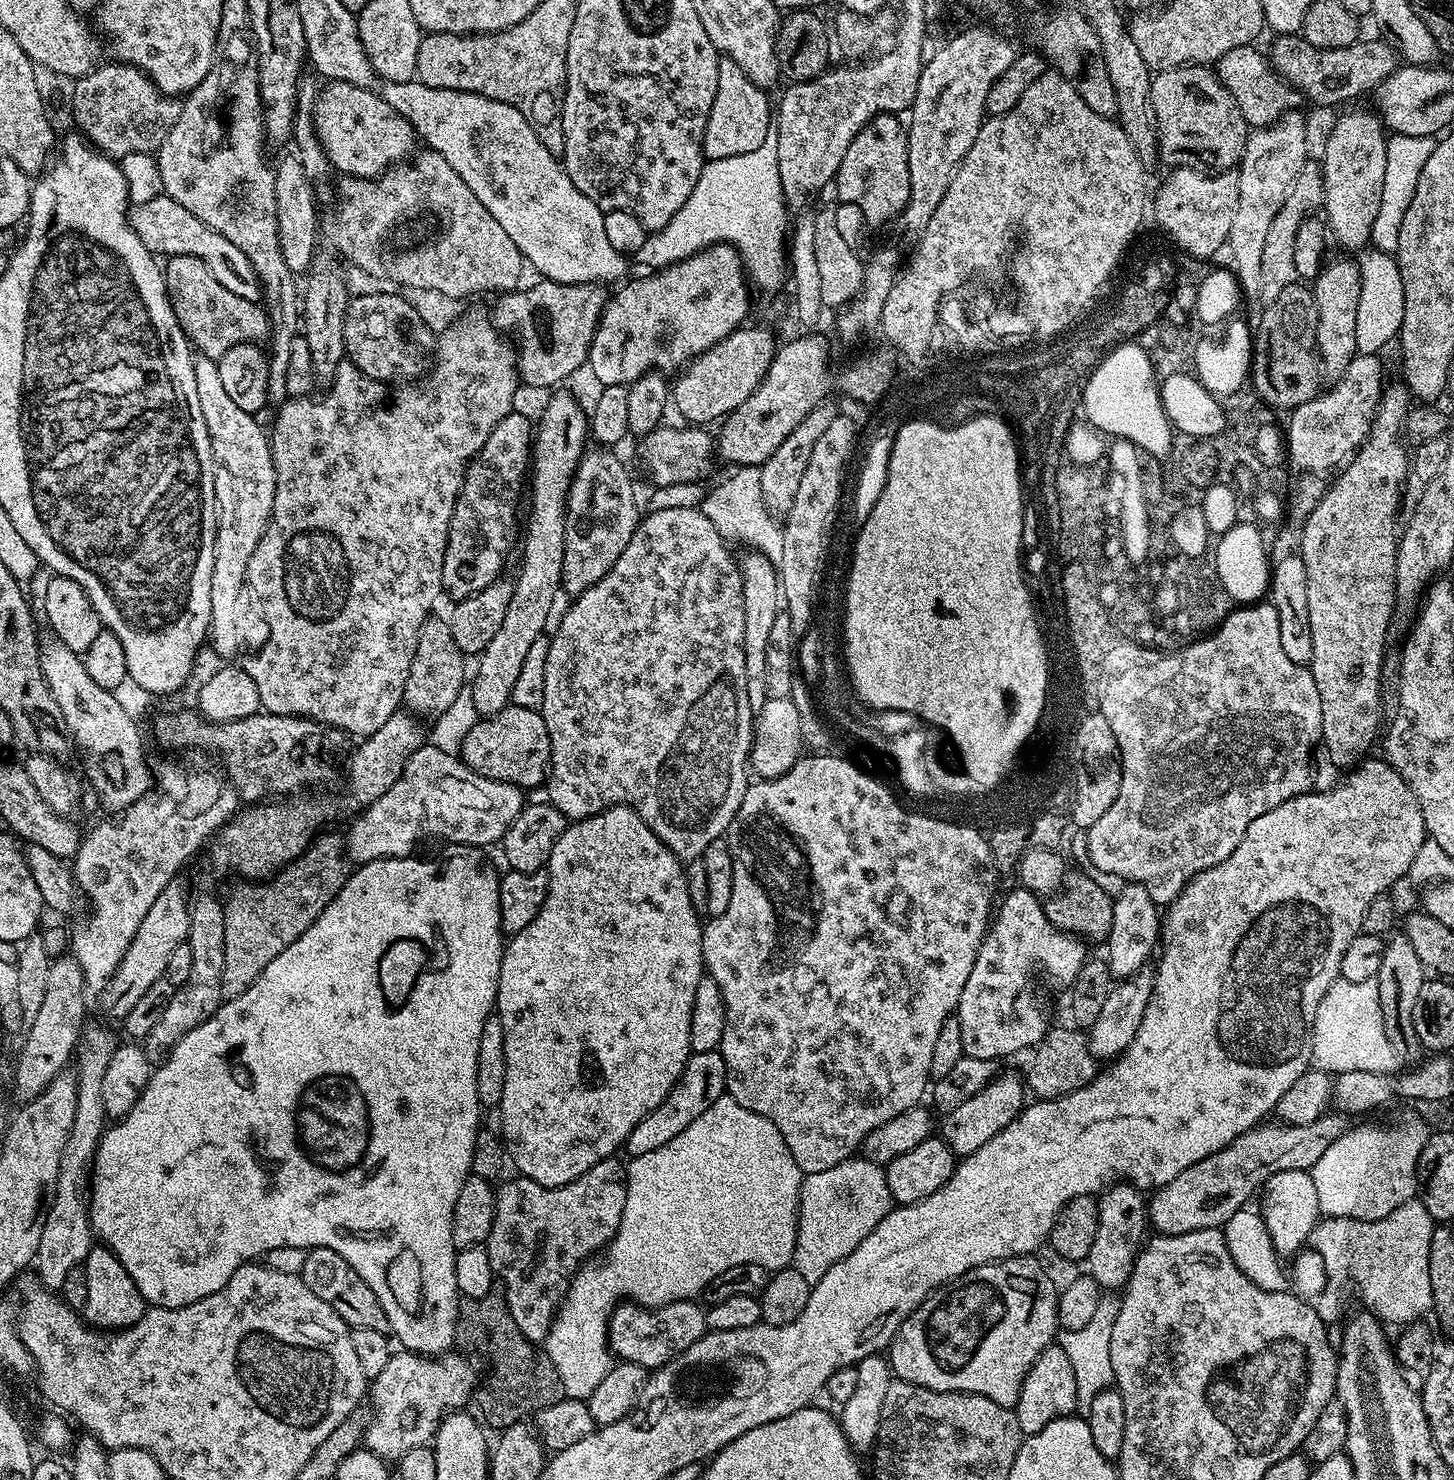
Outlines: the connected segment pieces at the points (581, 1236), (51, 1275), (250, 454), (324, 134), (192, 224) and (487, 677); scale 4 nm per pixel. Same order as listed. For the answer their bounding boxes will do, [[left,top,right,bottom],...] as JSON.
[[486,1158,628,1342],[35,1027,118,1289],[194,355,276,662],[312,80,417,180],[128,194,261,304],[470,390,590,718]]

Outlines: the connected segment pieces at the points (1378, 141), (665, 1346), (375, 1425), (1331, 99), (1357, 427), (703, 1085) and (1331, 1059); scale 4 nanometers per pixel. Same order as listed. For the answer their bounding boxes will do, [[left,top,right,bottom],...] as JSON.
[[1322,108,1387,248],[608,1300,709,1370],[363,1350,478,1462],[1270,34,1398,104],[1286,354,1386,474],[623,1051,727,1157],[1311,978,1397,1074]]

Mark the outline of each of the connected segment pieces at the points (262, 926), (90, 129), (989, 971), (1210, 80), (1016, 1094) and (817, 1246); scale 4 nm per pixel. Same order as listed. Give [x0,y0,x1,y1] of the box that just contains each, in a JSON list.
[[222,831,350,1000],[72,63,181,158],[954,886,1086,1061],[1152,64,1249,173],[939,1071,1026,1158],[791,1160,893,1284]]

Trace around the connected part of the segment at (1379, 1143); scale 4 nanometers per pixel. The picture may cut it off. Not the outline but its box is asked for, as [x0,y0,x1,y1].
[1310,1120,1430,1220]

